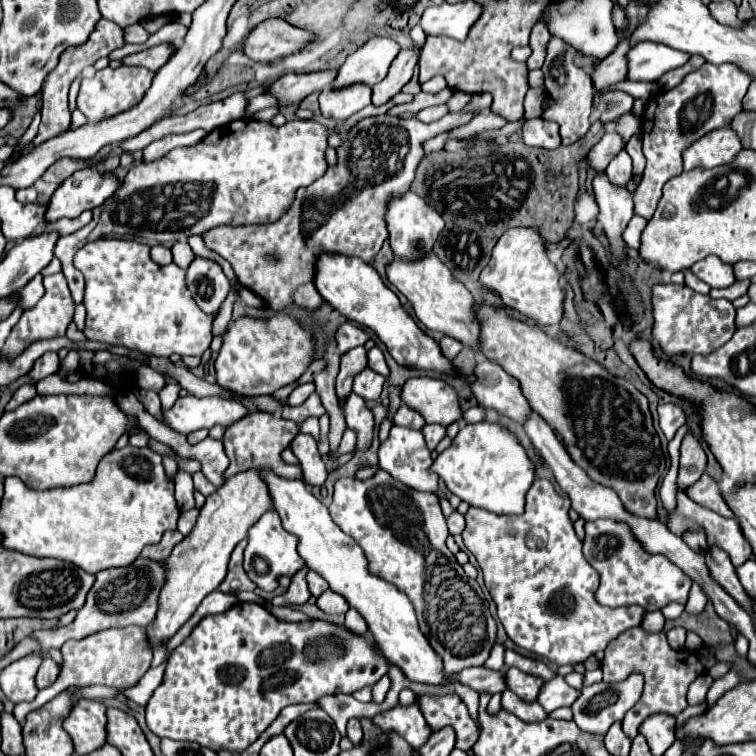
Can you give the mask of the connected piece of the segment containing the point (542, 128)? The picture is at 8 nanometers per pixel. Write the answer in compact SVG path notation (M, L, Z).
M527 119L521 127L523 143L541 149L557 149L561 145L559 139L559 125L545 119Z

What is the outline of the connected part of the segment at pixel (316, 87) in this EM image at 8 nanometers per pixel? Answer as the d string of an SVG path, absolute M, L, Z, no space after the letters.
M337 69L315 71L315 73L287 73L271 85L271 93L279 99L279 105L299 103L313 91L323 91L335 81Z

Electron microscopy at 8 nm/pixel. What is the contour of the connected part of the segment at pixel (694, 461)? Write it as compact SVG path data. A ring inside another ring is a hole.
M687 433L681 443L681 463L679 463L679 475L677 475L677 491L685 491L689 485L693 485L705 471L707 455L697 441L695 435Z

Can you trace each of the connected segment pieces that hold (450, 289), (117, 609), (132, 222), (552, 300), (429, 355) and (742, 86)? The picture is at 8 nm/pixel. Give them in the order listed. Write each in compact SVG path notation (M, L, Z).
M427 253L427 257L419 261L393 259L387 265L387 279L395 285L413 305L417 319L431 331L441 331L443 335L451 335L453 339L467 343L477 349L479 345L479 321L475 317L475 299L469 289L457 281L447 265L435 257L435 253Z
M137 557L135 563L121 569L105 569L97 573L97 581L91 587L87 595L87 603L77 611L77 617L73 623L61 627L61 629L47 629L47 631L35 631L31 637L39 639L41 647L47 651L51 647L61 647L69 639L83 639L87 635L93 635L103 629L111 627L129 627L139 625L147 627L157 613L157 595L165 583L165 569L161 563Z
M239 119L211 131L203 141L199 141L193 147L171 149L171 153L167 153L167 157L161 157L159 161L141 161L139 165L131 167L123 181L123 189L119 189L119 193L113 195L115 199L111 197L109 201L105 201L105 205L95 207L89 225L71 235L63 235L55 245L55 257L63 265L63 275L67 277L75 305L83 301L85 280L81 271L75 269L73 257L83 245L103 235L109 235L111 231L115 235L131 233L131 237L139 241L175 243L185 241L191 235L201 235L219 225L253 225L277 221L291 205L295 191L299 187L311 185L327 171L325 149L327 129L321 123L287 121L283 127L275 127L271 123L261 123L255 119Z
M519 227L505 231L497 241L491 261L483 269L479 283L489 291L495 291L501 297L503 307L517 311L539 327L547 327L559 323L563 315L563 293L559 277L561 275L557 267L547 259L545 243L541 241L539 233L535 229Z
M325 253L325 257L319 257L319 261L315 263L313 283L319 295L333 309L337 309L349 321L373 329L399 365L407 365L415 369L437 369L445 373L453 369L449 361L441 355L439 345L415 325L409 313L401 307L399 297L381 281L379 273L363 259L337 255L337 253Z
M703 65L699 71L685 75L685 79L675 89L659 93L647 103L647 111L641 119L647 167L641 183L635 189L635 215L647 221L653 217L663 185L671 177L683 173L683 149L691 147L691 143L695 143L699 137L727 127L731 119L743 109L741 101L751 81L753 77L747 77L747 73L743 73L743 69L735 69L735 65Z

